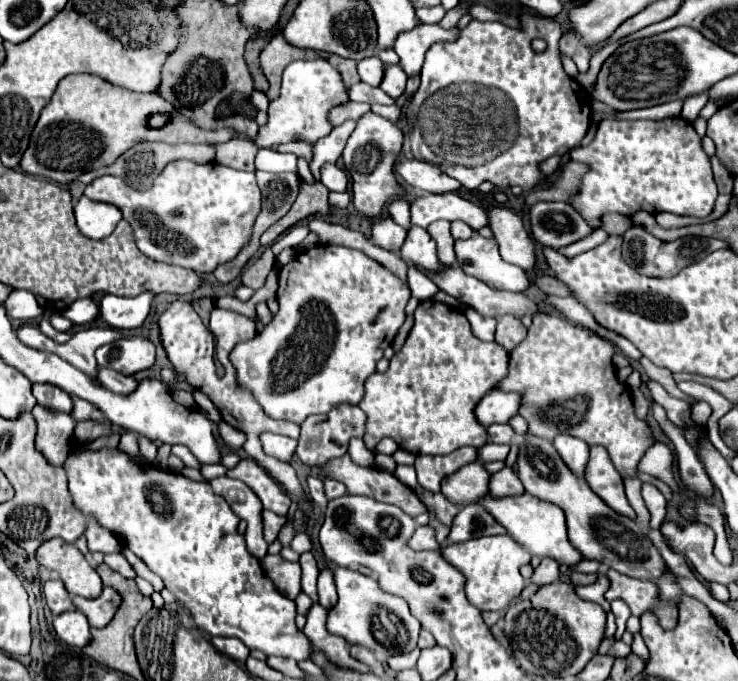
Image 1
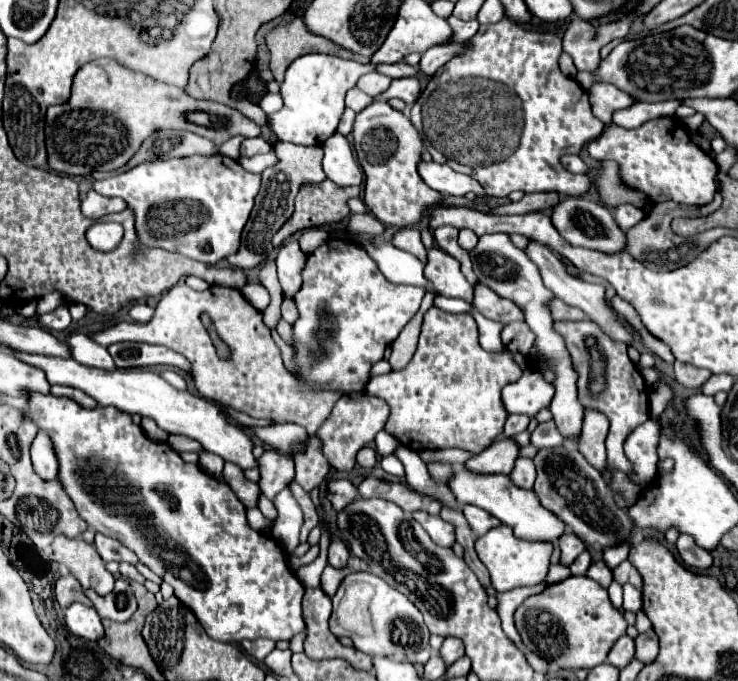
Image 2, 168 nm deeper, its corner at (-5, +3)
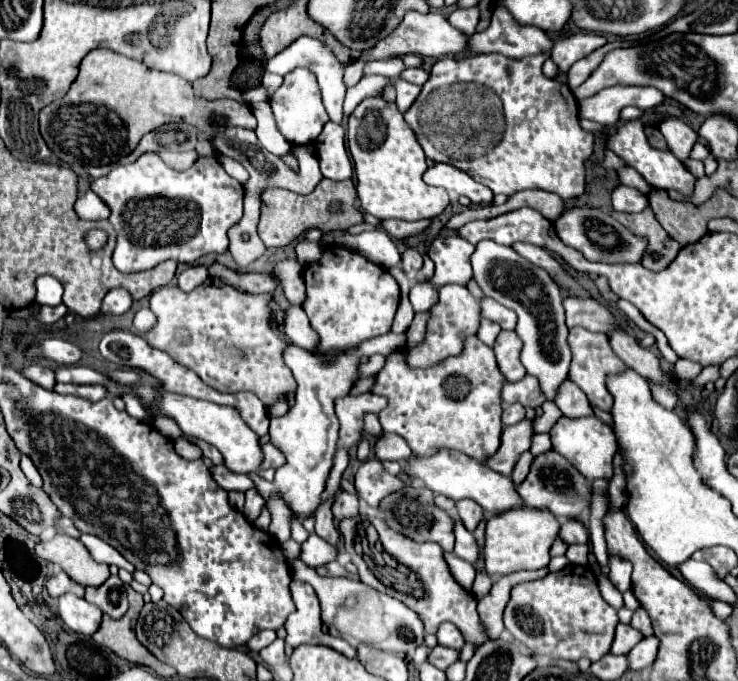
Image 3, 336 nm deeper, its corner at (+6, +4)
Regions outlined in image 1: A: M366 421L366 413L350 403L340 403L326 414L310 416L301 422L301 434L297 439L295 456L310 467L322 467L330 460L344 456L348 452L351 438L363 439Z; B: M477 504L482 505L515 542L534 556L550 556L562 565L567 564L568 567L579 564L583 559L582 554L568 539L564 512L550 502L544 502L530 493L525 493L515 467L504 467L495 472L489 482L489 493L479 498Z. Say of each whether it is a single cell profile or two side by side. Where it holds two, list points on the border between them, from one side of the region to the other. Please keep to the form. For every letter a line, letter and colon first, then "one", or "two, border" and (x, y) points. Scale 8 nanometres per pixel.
A: one
B: two, border (488, 493), (494, 496), (524, 493)

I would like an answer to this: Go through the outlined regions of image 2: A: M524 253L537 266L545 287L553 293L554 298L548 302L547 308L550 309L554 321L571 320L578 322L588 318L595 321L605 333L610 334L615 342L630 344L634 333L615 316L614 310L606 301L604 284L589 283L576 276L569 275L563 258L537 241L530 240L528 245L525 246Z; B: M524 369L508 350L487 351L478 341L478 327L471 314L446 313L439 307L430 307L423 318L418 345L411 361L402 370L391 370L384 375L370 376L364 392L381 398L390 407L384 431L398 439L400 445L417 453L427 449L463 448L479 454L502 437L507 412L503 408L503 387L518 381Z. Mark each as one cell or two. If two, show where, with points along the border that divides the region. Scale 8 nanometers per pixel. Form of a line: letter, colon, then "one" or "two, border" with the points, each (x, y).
A: two, border (554, 298), (580, 308), (586, 317)
B: one

